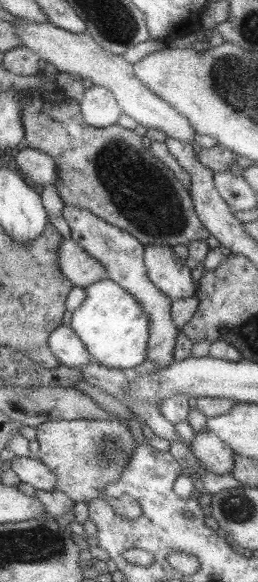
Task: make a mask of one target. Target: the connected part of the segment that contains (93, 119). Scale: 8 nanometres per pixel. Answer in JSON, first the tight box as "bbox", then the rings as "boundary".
{"bbox":[79,85,121,127],"boundary":[[[91,85],[84,90],[79,109],[82,120],[93,127],[107,127],[114,124],[121,115],[112,93],[101,86]]]}

